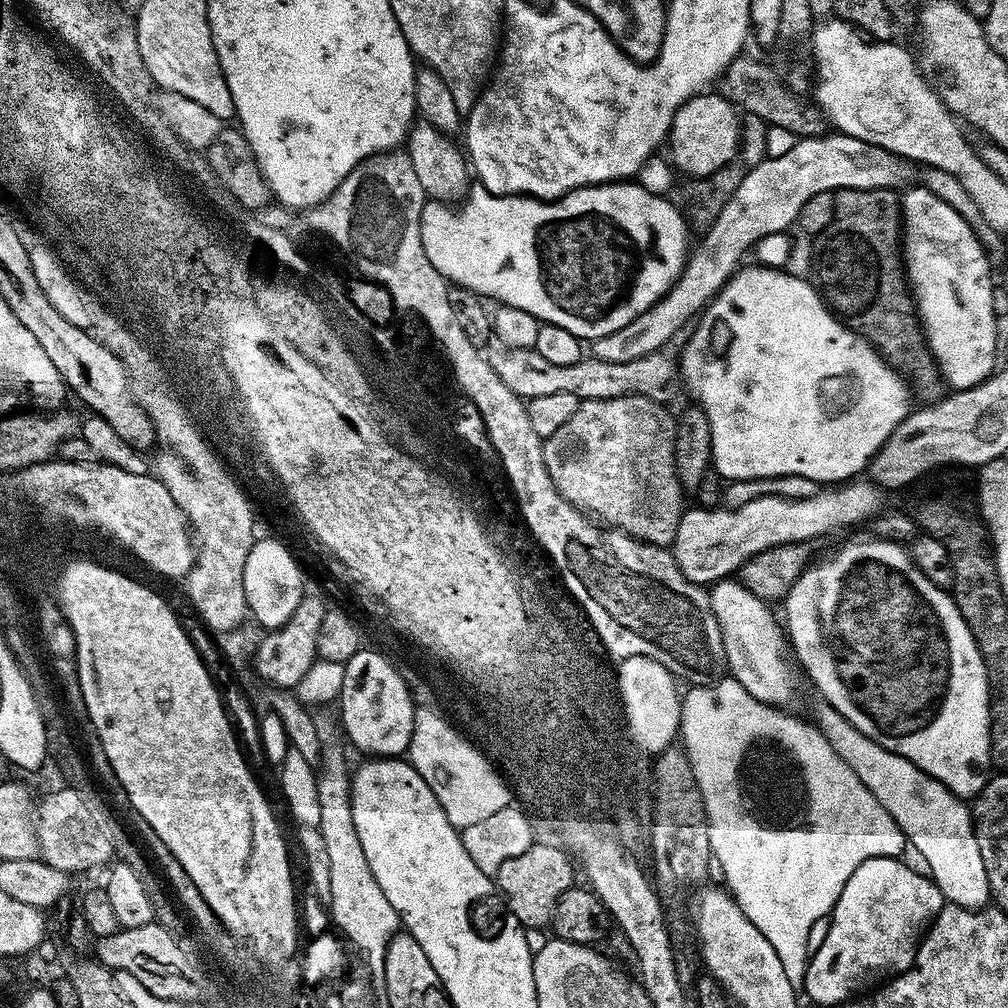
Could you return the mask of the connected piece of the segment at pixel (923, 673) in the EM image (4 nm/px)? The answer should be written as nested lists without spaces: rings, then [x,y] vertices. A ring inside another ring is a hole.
[[[871,539],[856,540],[853,544],[842,545],[829,560],[824,560],[821,564],[813,563],[805,568],[800,577],[796,579],[794,586],[782,601],[785,620],[783,623],[786,625],[786,636],[790,641],[791,651],[792,648],[796,651],[796,656],[800,659],[805,674],[812,679],[813,686],[824,695],[821,696],[823,703],[838,710],[838,714],[842,714],[844,720],[849,720],[854,727],[862,730],[862,734],[866,734],[866,738],[878,742],[878,746],[914,762],[914,766],[918,766],[918,770],[930,774],[930,778],[936,779],[956,797],[965,802],[971,801],[986,786],[992,763],[992,755],[990,754],[992,710],[984,659],[951,595],[945,589],[930,582],[930,579],[926,578],[926,574],[922,574],[922,570],[918,570],[909,549],[903,543],[894,540]]]

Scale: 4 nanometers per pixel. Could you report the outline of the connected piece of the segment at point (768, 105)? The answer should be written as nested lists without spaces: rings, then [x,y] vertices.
[[[741,54],[730,62],[724,75],[718,81],[718,88],[722,95],[737,109],[745,108],[753,112],[765,125],[781,127],[790,130],[799,137],[821,136],[826,132],[826,120],[815,107],[807,108],[783,79],[781,81],[759,59],[752,59],[747,54]]]

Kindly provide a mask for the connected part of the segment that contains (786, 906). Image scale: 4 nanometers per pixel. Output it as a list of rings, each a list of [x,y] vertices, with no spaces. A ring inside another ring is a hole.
[[[731,678],[687,690],[689,692],[682,696],[679,735],[684,736],[682,747],[692,764],[705,814],[711,821],[711,859],[720,863],[728,883],[724,883],[727,891],[742,914],[774,946],[790,982],[799,985],[810,959],[810,926],[831,913],[846,882],[850,882],[850,874],[854,874],[862,862],[879,856],[902,857],[910,870],[926,877],[930,877],[930,865],[913,844],[906,843],[902,830],[894,818],[890,818],[882,802],[878,802],[878,798],[862,786],[854,770],[834,754],[819,728],[811,723],[803,724],[792,716],[783,716],[779,707],[761,704],[754,694]]]

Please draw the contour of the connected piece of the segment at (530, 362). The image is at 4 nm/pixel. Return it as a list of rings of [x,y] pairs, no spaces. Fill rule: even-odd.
[[[495,338],[490,339],[484,348],[488,365],[498,374],[498,378],[502,379],[507,389],[524,400],[566,393],[576,396],[579,401],[642,396],[651,401],[670,404],[681,392],[682,382],[677,363],[665,354],[663,351],[656,351],[628,363],[600,361],[588,356],[570,366],[556,366],[542,358],[534,348],[507,348]]]

